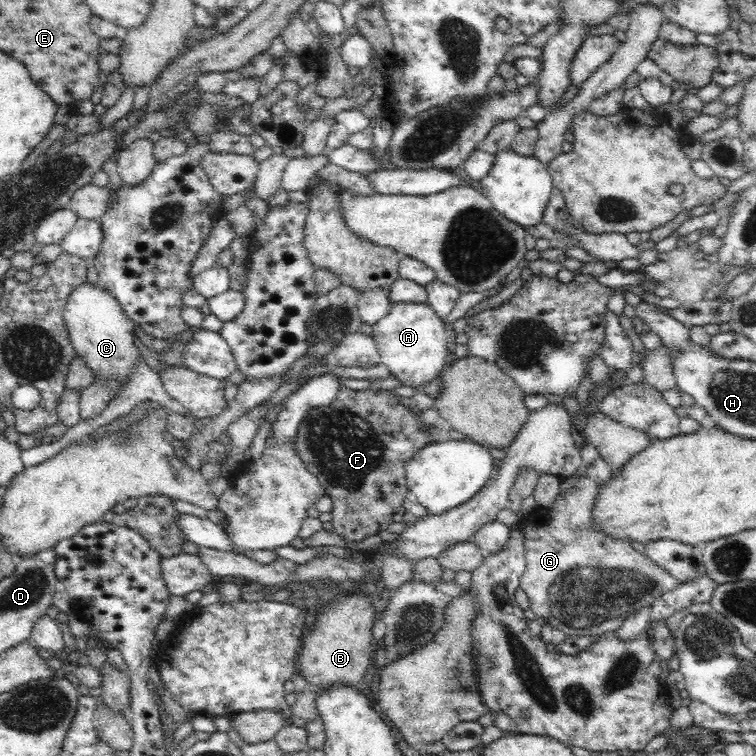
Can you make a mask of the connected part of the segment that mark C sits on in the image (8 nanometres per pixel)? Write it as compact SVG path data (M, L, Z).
M86 282L65 299L63 319L67 324L72 345L78 356L95 372L95 378L121 378L122 386L139 358L139 350L134 346L135 322L126 316L124 309L107 289Z

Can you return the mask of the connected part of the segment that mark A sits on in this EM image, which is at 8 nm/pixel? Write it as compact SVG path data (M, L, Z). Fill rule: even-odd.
M391 302L388 312L373 324L381 362L404 386L416 388L442 374L449 353L444 324L428 302Z

